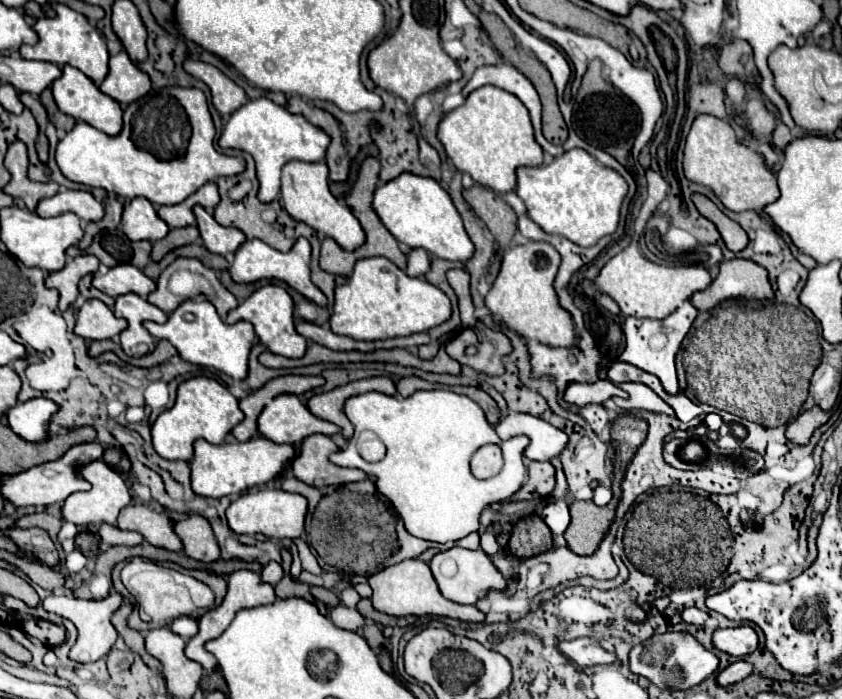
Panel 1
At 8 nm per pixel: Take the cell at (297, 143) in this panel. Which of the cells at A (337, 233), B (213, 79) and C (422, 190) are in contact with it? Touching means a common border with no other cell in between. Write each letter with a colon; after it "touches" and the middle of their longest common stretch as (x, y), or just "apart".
A: touches (289, 161)
B: touches (238, 108)
C: apart

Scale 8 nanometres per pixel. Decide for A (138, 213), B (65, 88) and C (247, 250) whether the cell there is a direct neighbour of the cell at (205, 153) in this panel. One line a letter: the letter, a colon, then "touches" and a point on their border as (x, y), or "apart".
A: touches (143, 197)
B: touches (99, 129)
C: apart

